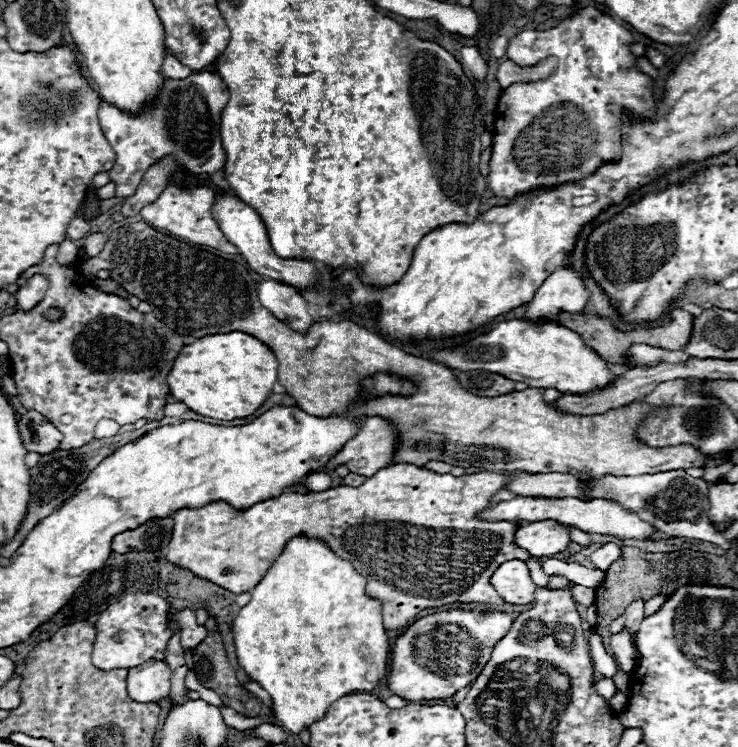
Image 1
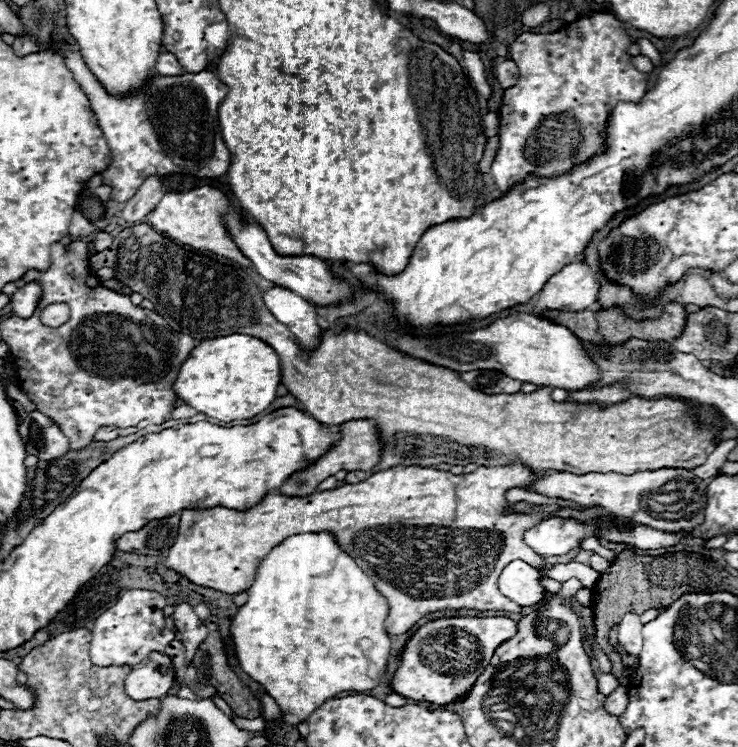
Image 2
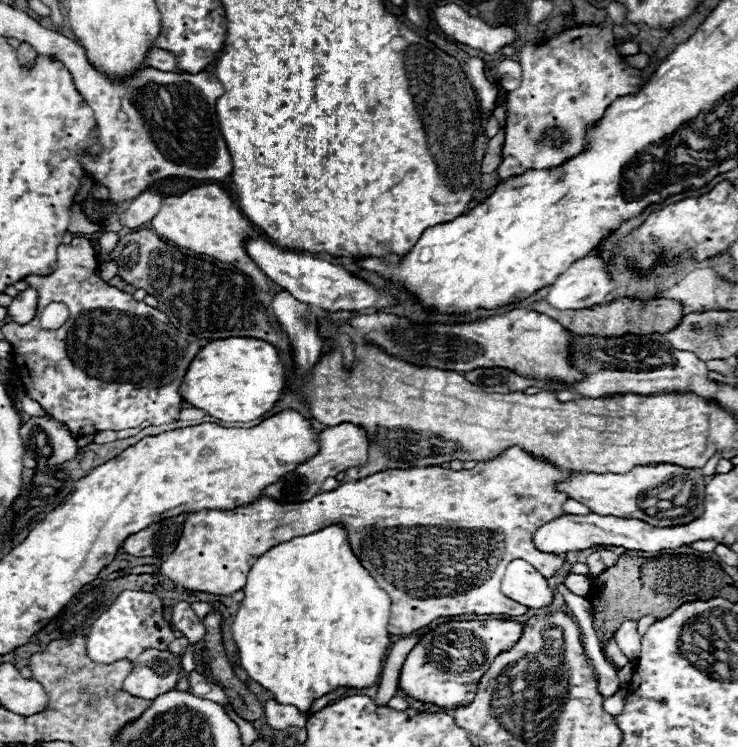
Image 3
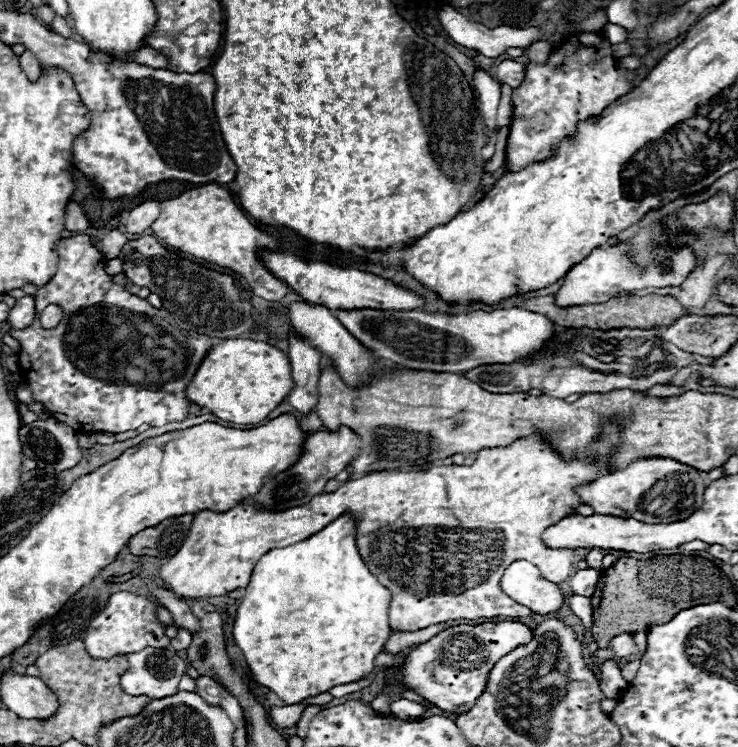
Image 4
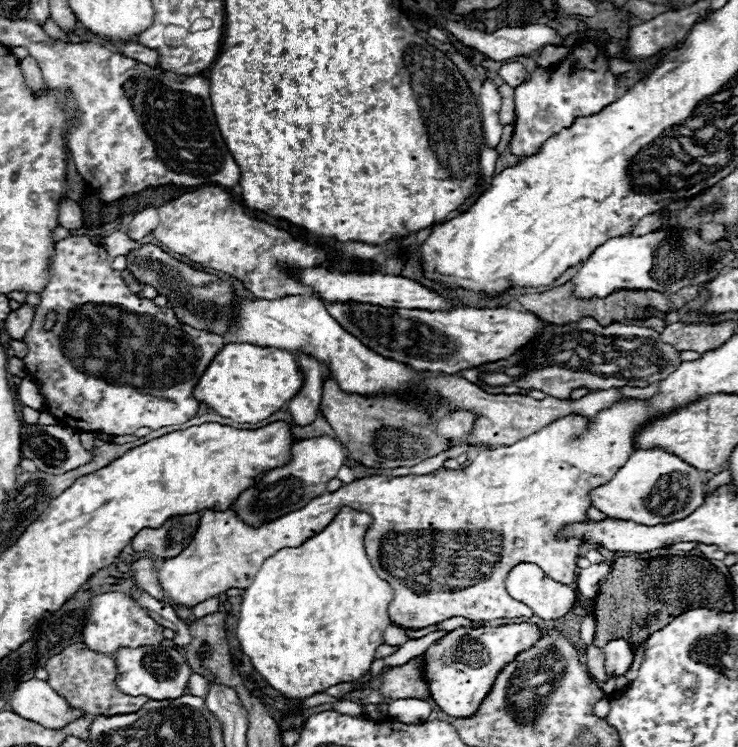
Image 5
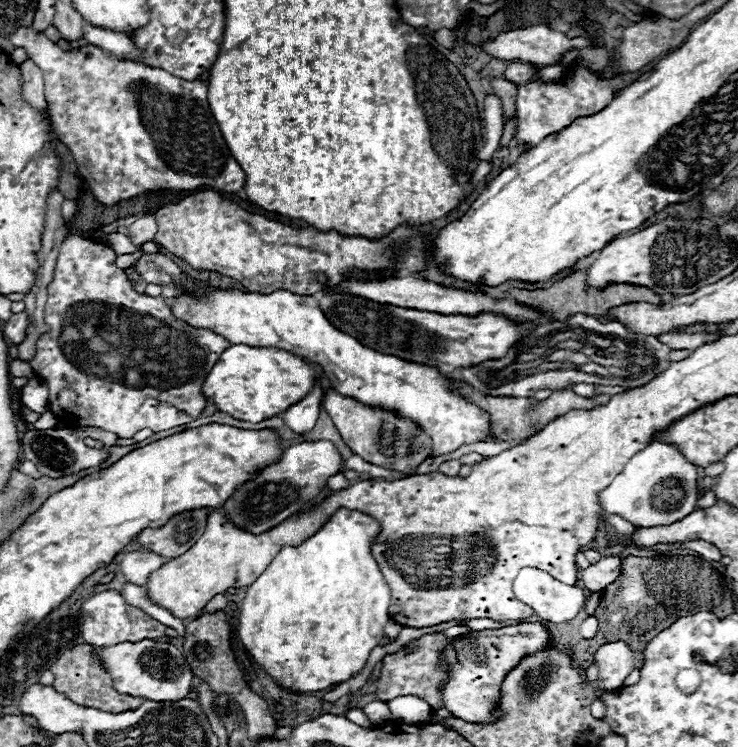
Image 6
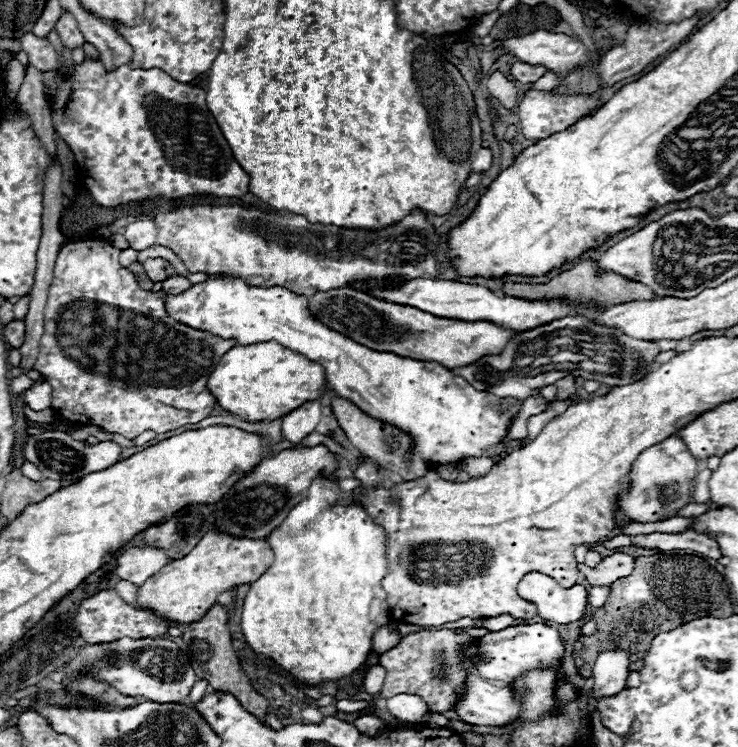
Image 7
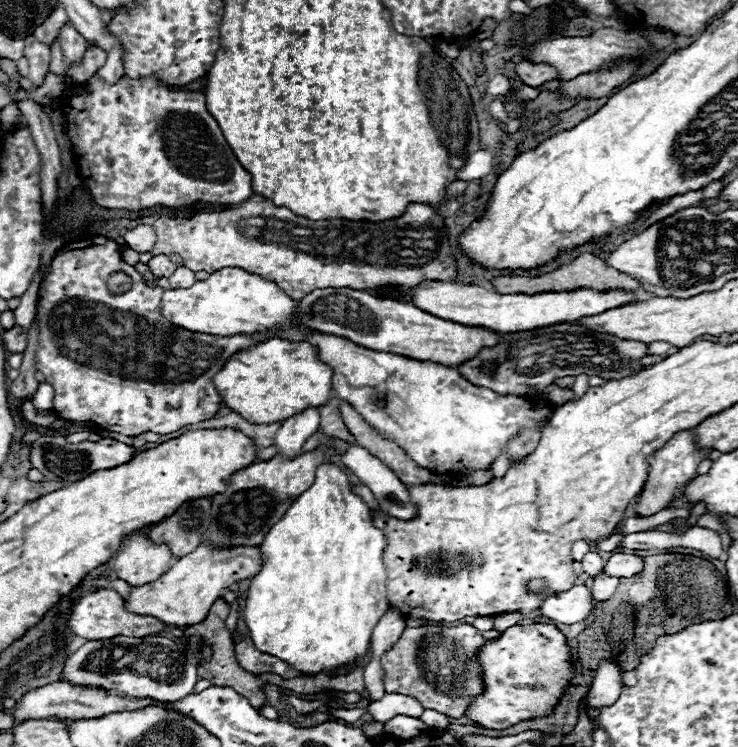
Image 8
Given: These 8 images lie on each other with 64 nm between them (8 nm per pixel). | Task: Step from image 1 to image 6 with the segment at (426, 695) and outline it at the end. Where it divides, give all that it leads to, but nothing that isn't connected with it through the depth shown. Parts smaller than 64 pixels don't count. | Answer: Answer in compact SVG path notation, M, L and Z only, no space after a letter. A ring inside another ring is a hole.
M524 622L514 626L504 626L496 630L482 630L472 632L462 638L456 638L446 646L446 660L452 666L450 682L442 690L444 708L452 712L456 718L466 722L488 724L500 718L502 710L498 708L500 688L506 674L526 656L536 654L540 648L548 648L554 644L552 634L540 622Z

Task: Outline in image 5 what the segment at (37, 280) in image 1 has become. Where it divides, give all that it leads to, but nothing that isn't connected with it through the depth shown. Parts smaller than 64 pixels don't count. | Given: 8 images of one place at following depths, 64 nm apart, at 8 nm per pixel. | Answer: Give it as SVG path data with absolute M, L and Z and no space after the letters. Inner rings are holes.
M22 304L18 310L10 312L10 316L6 318L8 336L14 338L14 340L22 340L22 336L32 326L32 318L34 318L34 312L32 312L32 308L28 304Z

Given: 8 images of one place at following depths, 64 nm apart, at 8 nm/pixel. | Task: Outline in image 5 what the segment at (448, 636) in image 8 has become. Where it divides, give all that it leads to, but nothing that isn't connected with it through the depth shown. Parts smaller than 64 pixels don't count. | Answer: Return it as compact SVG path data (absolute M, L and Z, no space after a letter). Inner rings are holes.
M416 656L402 666L388 666L382 672L382 684L378 692L384 700L430 698L428 682L422 670L422 656Z

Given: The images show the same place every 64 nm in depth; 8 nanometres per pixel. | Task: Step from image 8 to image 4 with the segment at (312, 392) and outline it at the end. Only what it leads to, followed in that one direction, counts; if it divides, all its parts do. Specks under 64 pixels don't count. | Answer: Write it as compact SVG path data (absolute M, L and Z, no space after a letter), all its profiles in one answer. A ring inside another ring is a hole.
M236 338L216 344L208 352L196 376L188 384L186 396L222 420L236 424L256 424L264 420L290 394L292 388L294 380L290 358L282 350L266 342Z

